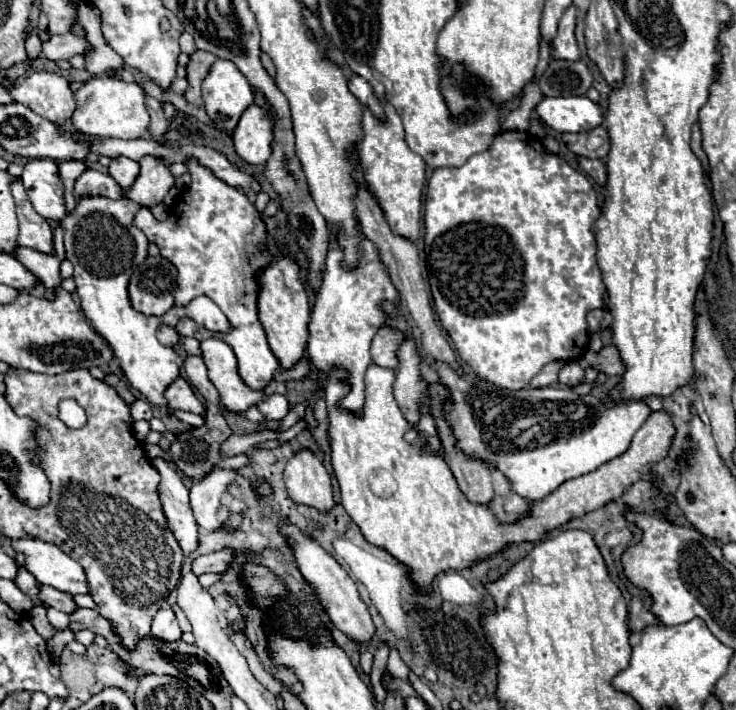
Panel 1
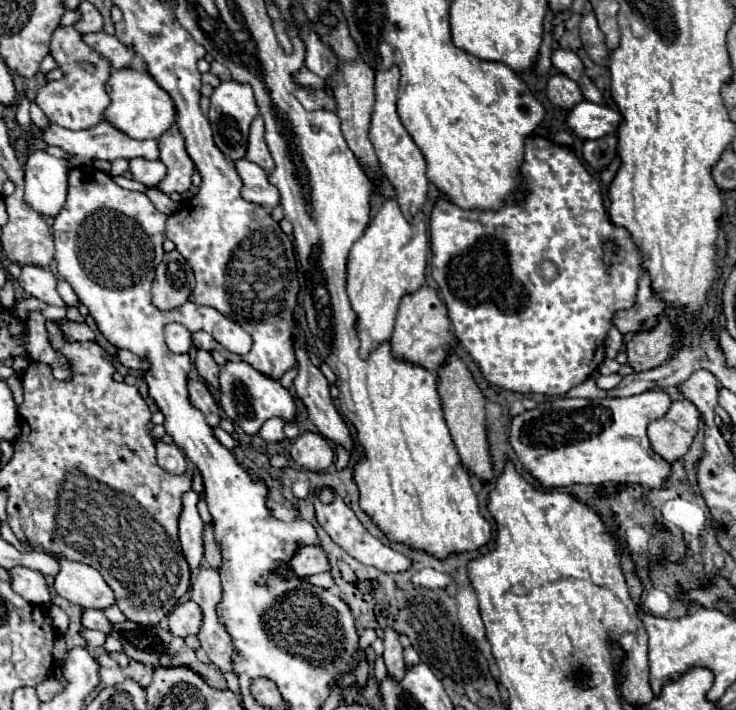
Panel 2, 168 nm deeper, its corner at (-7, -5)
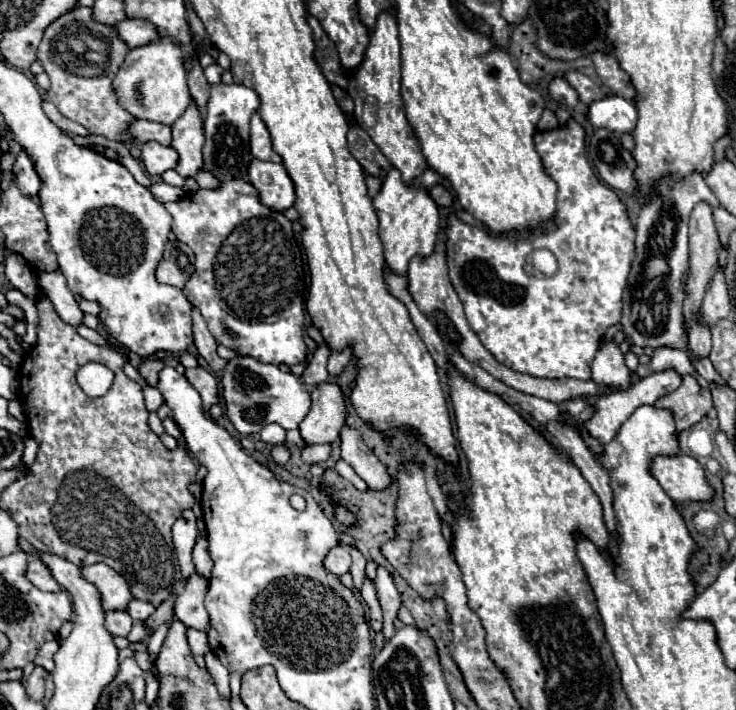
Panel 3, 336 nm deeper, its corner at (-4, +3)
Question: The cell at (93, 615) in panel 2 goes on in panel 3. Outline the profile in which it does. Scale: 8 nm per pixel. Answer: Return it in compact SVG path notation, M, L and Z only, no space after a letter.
M105 612L105 618L109 632L113 632L115 636L127 636L131 632L133 618L127 612Z

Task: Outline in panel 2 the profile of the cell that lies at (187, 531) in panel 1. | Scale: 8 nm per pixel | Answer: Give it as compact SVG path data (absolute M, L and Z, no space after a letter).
M186 492L182 496L182 514L180 514L180 544L190 568L198 568L204 558L204 522L198 516L196 502L198 492Z

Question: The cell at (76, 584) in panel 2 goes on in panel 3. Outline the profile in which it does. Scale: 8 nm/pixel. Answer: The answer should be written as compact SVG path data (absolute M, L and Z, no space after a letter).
M91 564L89 568L81 568L83 576L97 584L105 610L127 610L127 604L133 600L127 580L117 574L107 564Z

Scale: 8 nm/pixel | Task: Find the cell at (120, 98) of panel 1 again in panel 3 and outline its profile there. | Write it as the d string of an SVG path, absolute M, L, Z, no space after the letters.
M159 40L133 48L113 82L121 106L127 108L135 118L173 124L193 100L187 86L189 70L185 66L185 58L185 48L175 40Z

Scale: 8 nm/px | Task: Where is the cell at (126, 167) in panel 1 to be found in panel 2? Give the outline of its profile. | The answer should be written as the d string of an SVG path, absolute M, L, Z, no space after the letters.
M132 158L130 160L130 174L136 182L140 182L144 186L156 186L164 178L166 168L164 168L164 164L160 164L160 160L148 162L144 158Z

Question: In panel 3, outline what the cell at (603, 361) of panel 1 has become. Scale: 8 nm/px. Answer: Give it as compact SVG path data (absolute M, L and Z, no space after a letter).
M699 202L689 218L689 248L691 248L691 274L685 284L685 318L689 324L689 312L693 304L701 304L709 276L713 276L713 264L717 262L719 234L713 220L713 208L707 202Z

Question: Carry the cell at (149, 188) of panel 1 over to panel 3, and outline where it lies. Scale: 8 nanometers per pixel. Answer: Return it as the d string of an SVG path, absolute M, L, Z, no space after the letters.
M195 102L189 104L185 114L171 126L173 128L173 148L179 152L179 164L177 172L181 176L195 176L201 168L203 160L203 144L205 144L205 132L203 132L203 114Z

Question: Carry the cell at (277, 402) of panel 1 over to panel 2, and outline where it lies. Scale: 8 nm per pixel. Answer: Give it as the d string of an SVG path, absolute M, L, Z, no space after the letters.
M270 418L270 420L264 422L264 426L260 428L258 434L260 434L266 442L280 442L280 440L284 438L284 432L282 432L284 424L286 424L286 420L282 420L282 418Z

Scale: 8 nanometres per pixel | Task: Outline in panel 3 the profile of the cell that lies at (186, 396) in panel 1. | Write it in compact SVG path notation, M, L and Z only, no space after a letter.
M187 368L185 370L185 378L189 380L189 384L201 394L201 404L203 410L207 412L213 404L219 402L219 388L217 388L217 380L213 374L209 374L205 368Z

